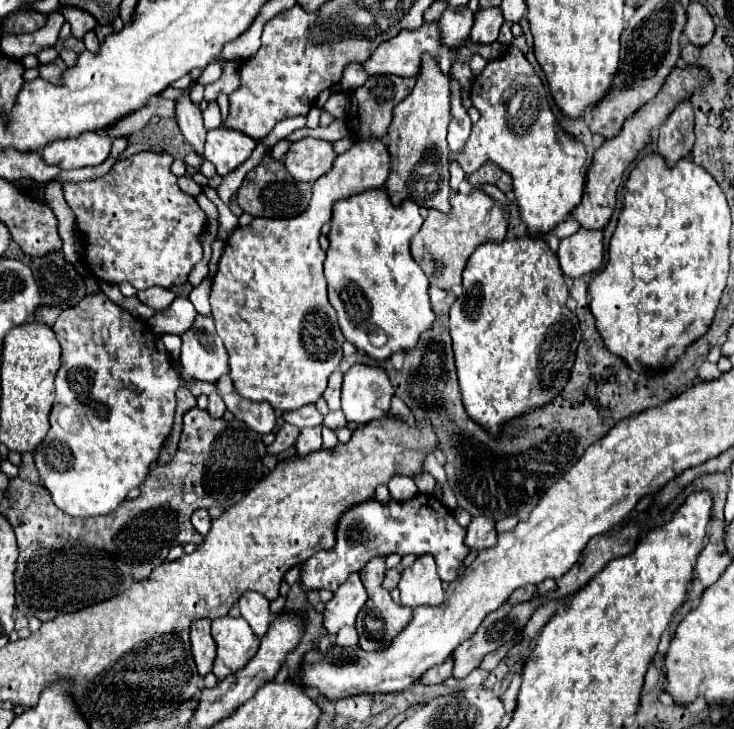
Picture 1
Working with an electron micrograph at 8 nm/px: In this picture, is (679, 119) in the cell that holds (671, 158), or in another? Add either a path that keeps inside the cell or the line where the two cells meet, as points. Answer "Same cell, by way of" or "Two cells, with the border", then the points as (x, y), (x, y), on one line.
Same cell, by way of (667, 133)

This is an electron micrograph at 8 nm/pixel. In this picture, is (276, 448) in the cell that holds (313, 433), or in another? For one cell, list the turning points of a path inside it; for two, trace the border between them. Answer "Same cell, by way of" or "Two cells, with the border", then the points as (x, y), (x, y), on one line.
Two cells, with the border (294, 450), (296, 440), (299, 440), (301, 429)

